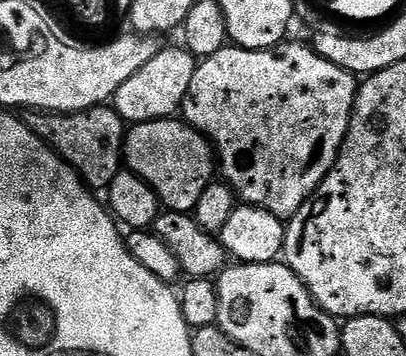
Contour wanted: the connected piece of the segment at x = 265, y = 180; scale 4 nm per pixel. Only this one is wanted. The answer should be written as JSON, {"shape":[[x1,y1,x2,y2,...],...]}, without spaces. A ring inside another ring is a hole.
{"shape":[[290,42,277,44,274,48,266,48,265,50,225,46,221,50,217,50,217,54,204,56,196,63,193,82,189,82,189,90,183,99,181,116,186,123,196,128,201,135,210,140,217,157,217,172,222,183,229,185,244,205,252,208,263,208,269,214,278,216,280,220,287,222,297,214,297,210,301,210,304,202,319,189,319,183,331,173,331,168,335,165,335,160,339,156,339,148,347,137,351,111,355,105,356,91,356,73,347,72,341,66,337,66,326,60,325,57,319,56,315,53,314,47,307,45,306,48,303,44,290,44]]}

